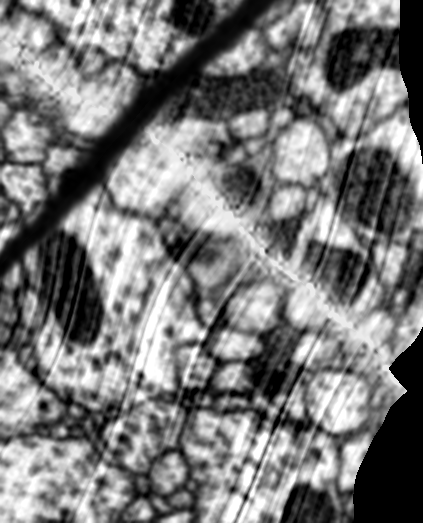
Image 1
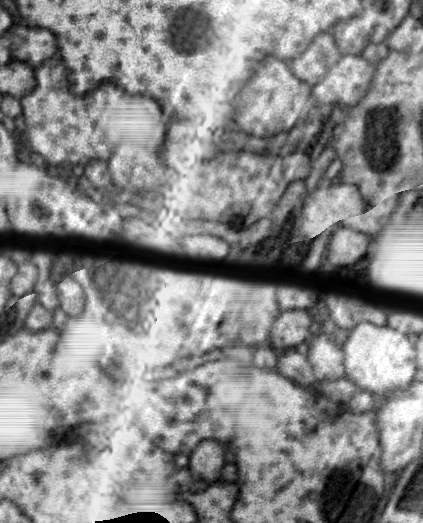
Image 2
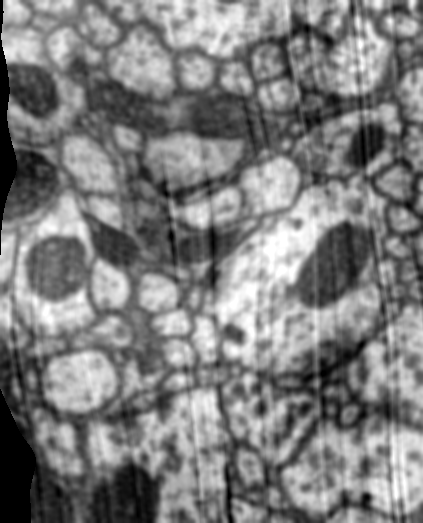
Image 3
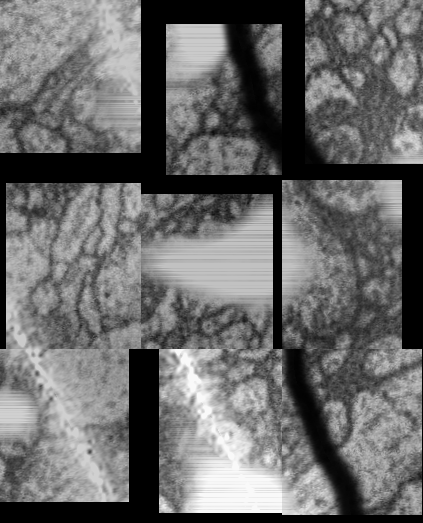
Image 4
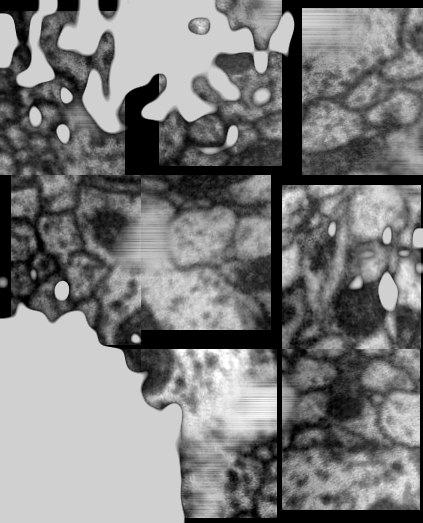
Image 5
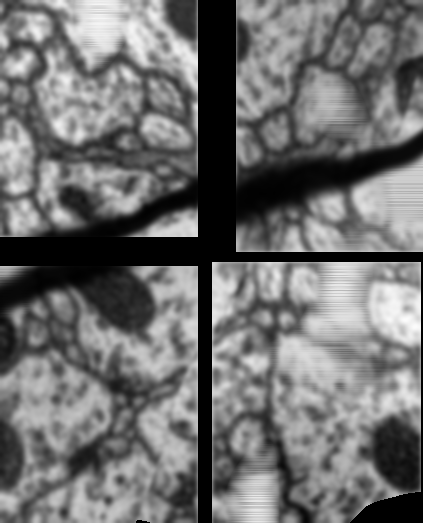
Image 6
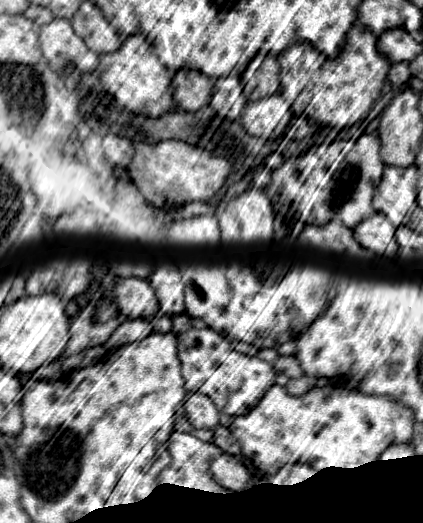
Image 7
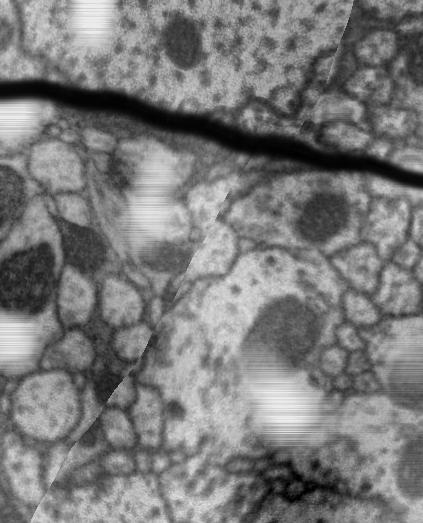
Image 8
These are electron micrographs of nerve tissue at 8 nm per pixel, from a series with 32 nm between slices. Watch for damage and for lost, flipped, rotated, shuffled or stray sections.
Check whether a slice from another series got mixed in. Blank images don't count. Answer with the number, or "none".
4

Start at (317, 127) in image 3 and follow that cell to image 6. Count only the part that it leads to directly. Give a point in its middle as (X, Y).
(81, 200)

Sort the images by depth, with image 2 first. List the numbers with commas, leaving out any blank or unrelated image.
2, 6, 7, 3, 8, 5, 1

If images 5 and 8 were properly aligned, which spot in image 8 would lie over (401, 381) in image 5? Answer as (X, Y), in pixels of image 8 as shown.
(53, 357)

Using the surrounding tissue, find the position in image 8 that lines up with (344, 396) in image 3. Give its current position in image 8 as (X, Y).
(288, 476)

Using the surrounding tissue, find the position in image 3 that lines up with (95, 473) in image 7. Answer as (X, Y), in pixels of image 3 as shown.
(168, 522)

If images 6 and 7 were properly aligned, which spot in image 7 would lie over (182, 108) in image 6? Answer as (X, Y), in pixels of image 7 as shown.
(247, 87)

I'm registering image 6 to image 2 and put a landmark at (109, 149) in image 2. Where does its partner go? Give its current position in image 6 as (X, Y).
(133, 119)

